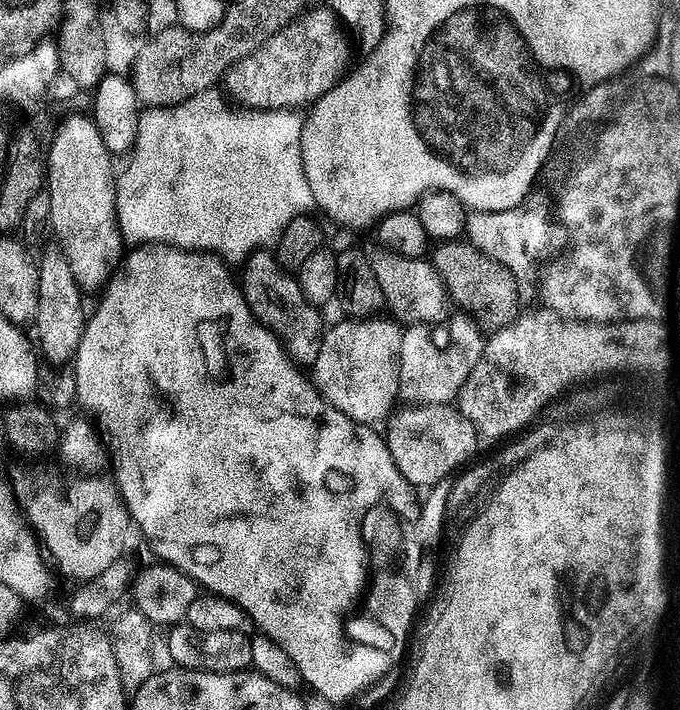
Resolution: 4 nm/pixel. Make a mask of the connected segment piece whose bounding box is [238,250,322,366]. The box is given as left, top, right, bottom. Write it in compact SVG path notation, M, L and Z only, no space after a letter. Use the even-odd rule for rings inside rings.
M261 250L252 253L242 265L242 271L239 273L238 283L240 293L246 298L246 306L250 308L256 321L261 326L267 328L279 340L284 353L300 366L311 366L318 358L318 350L320 349L320 337L322 335L322 321L320 319L320 309L315 304L305 298L300 289L299 279L291 271L286 270L276 260L275 255L271 251Z

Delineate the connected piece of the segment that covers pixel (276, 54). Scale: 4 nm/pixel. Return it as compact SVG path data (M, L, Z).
M331 7L310 9L305 16L290 21L285 28L266 37L253 52L234 61L224 76L223 91L240 103L237 105L248 110L296 110L299 104L311 105L345 75L348 40L343 30L337 13Z

